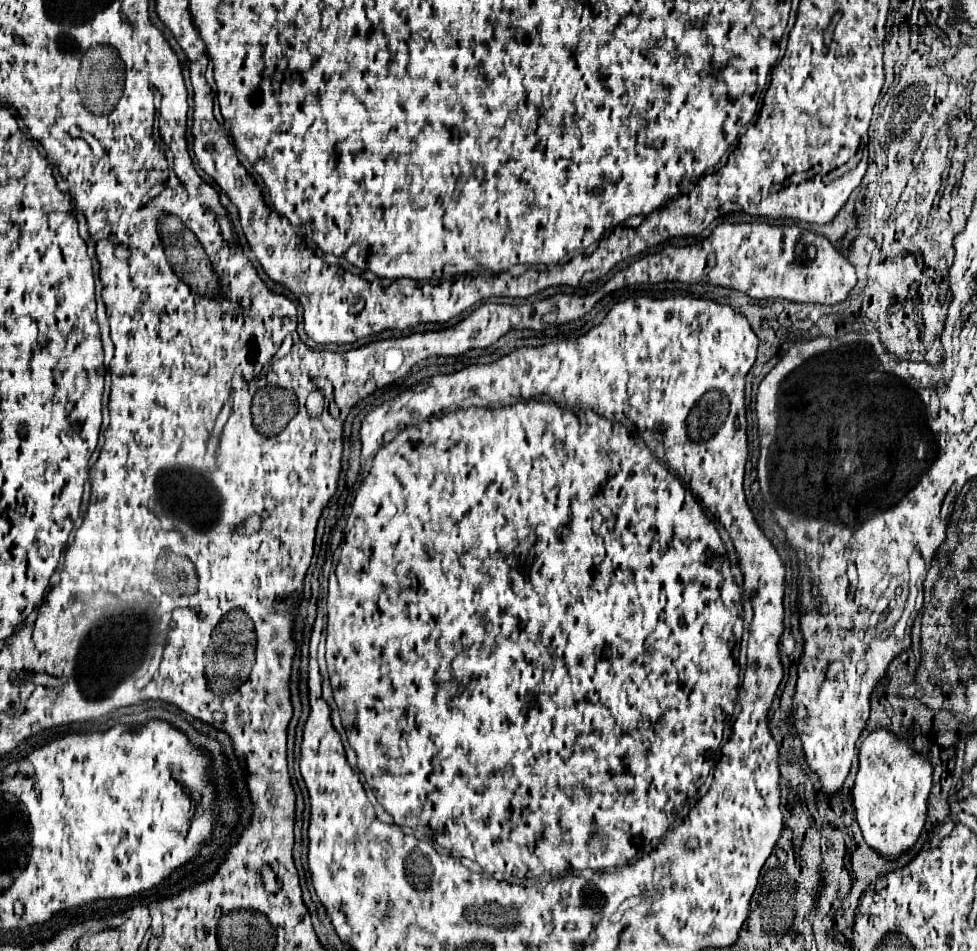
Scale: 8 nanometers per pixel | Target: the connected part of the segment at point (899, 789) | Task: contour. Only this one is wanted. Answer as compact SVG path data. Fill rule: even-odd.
M890 730L872 732L860 746L860 768L852 792L864 840L886 858L896 858L912 848L926 820L930 788L932 766L926 758L912 752L904 742L894 740Z

